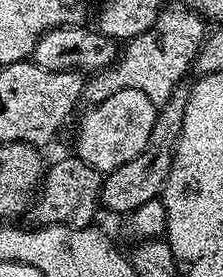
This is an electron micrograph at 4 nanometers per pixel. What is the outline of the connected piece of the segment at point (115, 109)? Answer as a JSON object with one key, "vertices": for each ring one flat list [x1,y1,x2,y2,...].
{"vertices":[[125,88,112,98,104,98,104,102,87,107,82,121,78,124,78,149,76,155,79,160,88,162,97,172,107,173,124,166,124,162,132,162,136,154,148,146,154,123,158,117,158,108,148,94,140,94,138,88]]}

